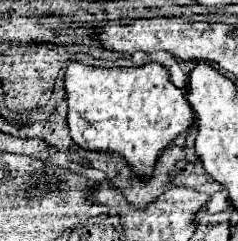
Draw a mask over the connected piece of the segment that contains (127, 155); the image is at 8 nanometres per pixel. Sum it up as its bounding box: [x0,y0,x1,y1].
[64,62,194,180]

